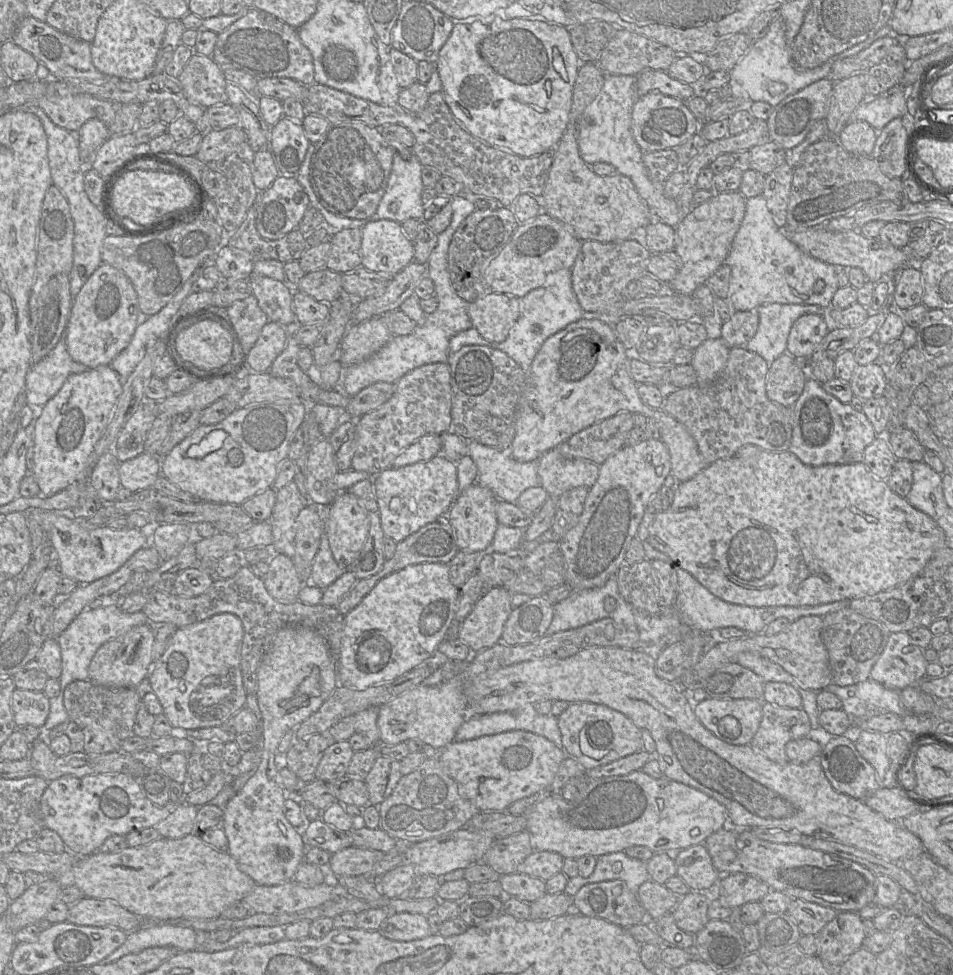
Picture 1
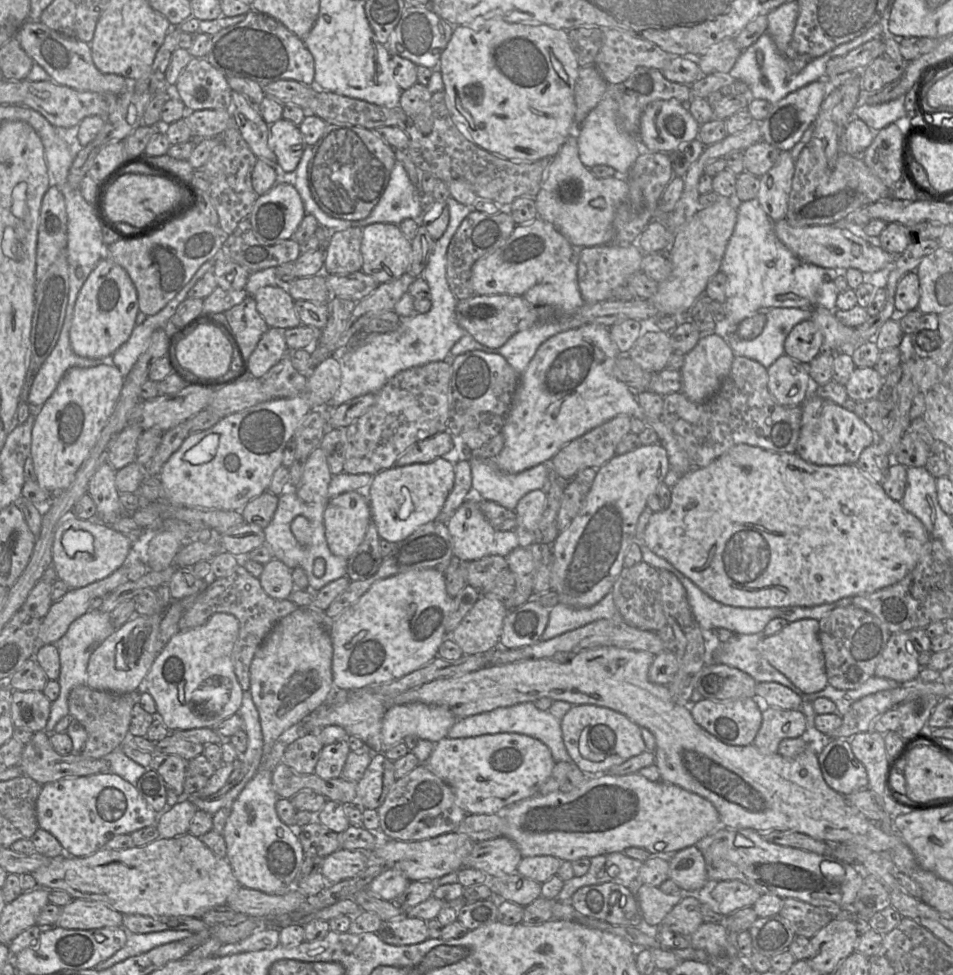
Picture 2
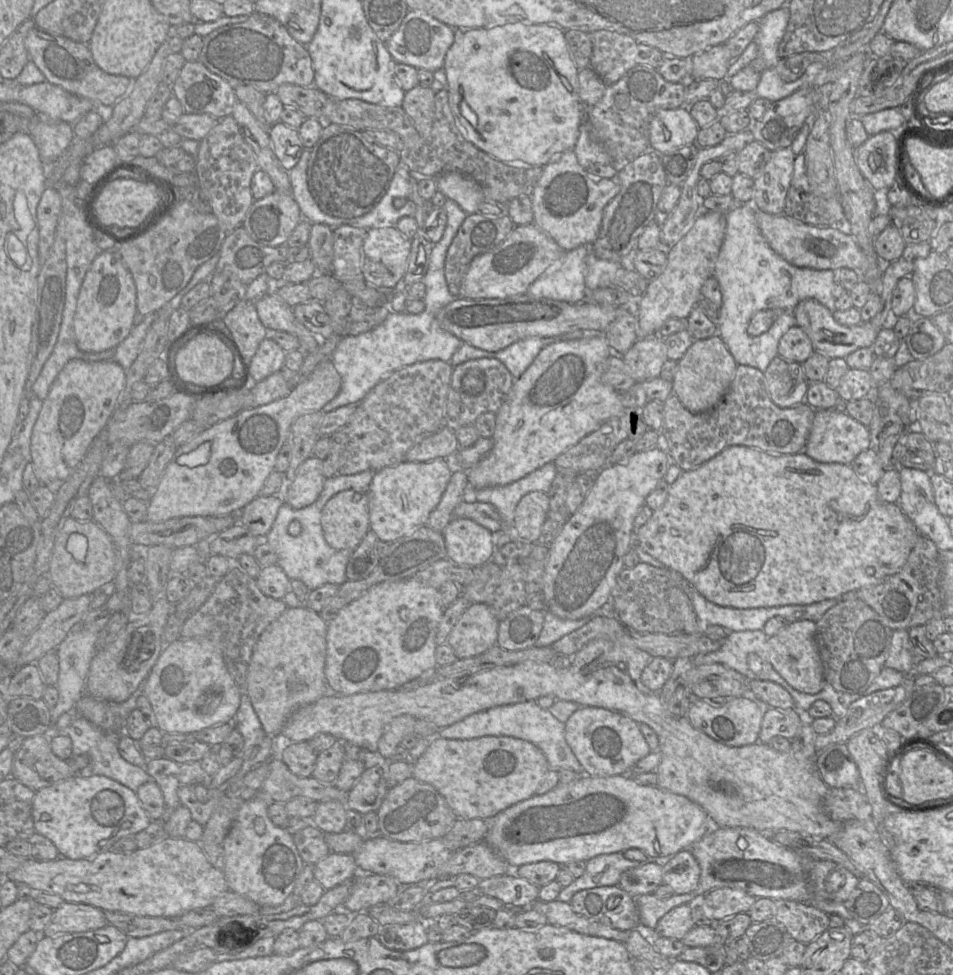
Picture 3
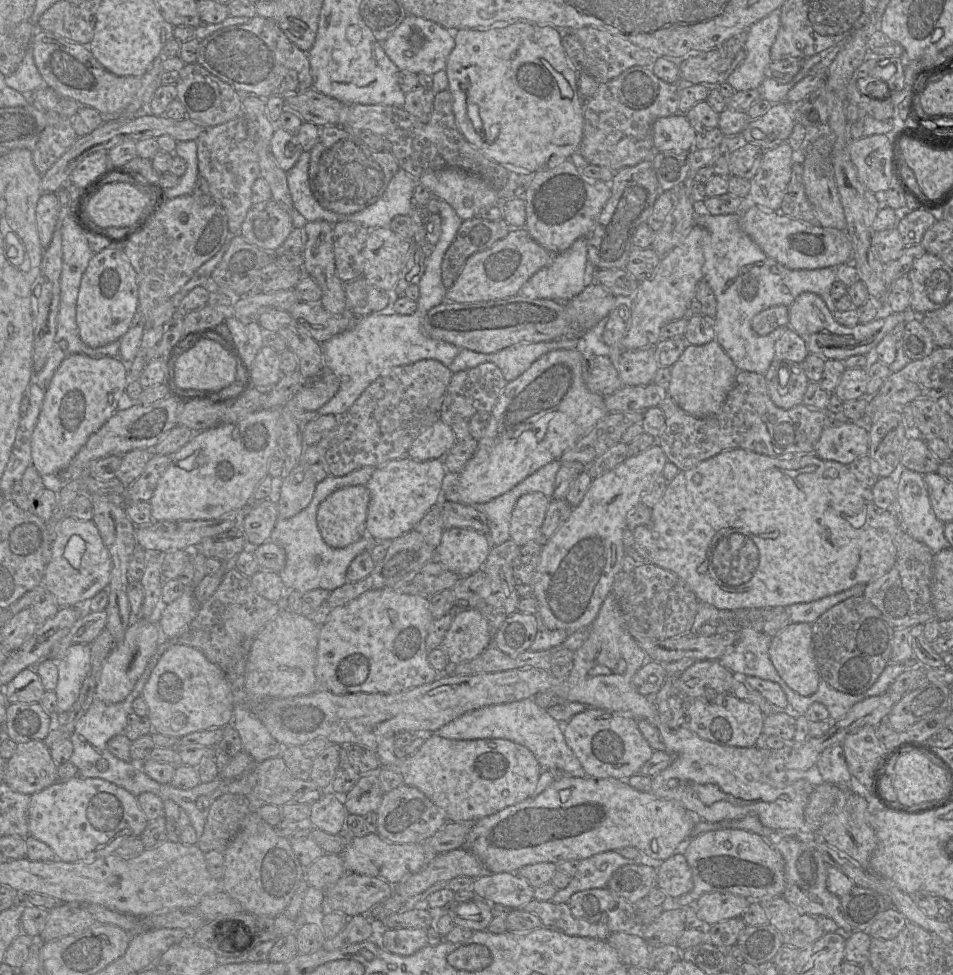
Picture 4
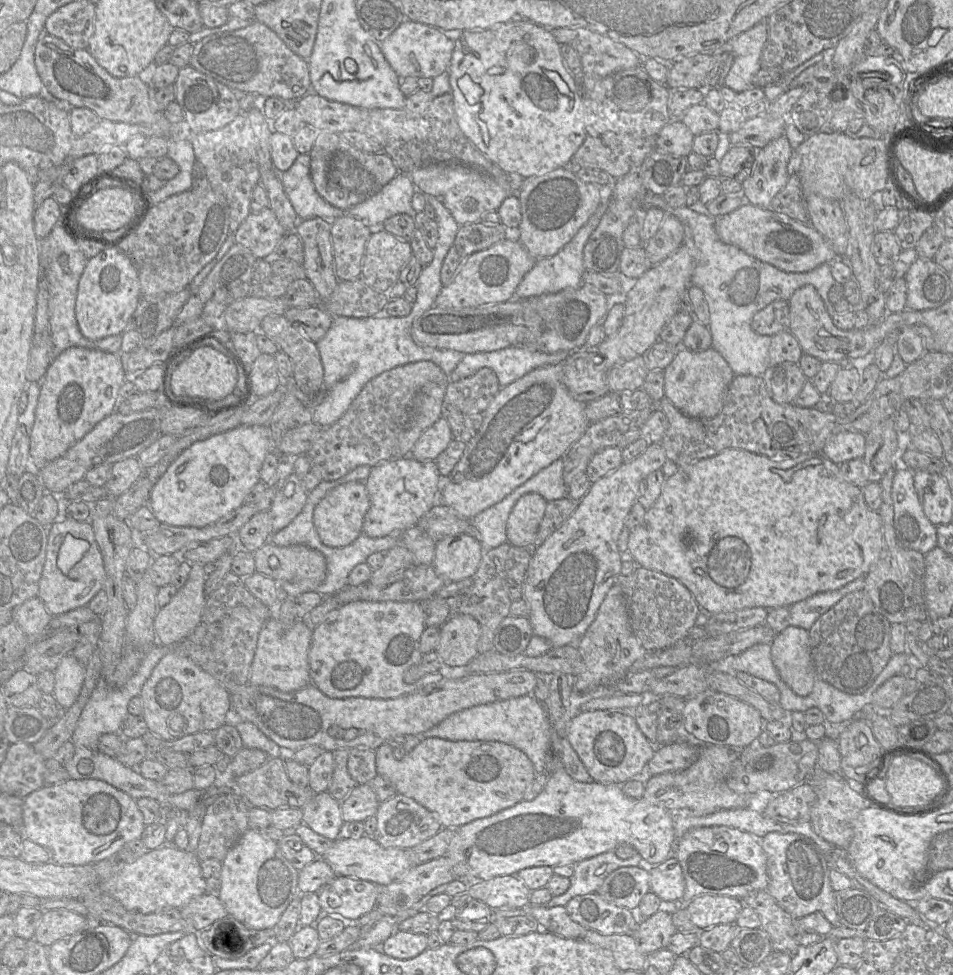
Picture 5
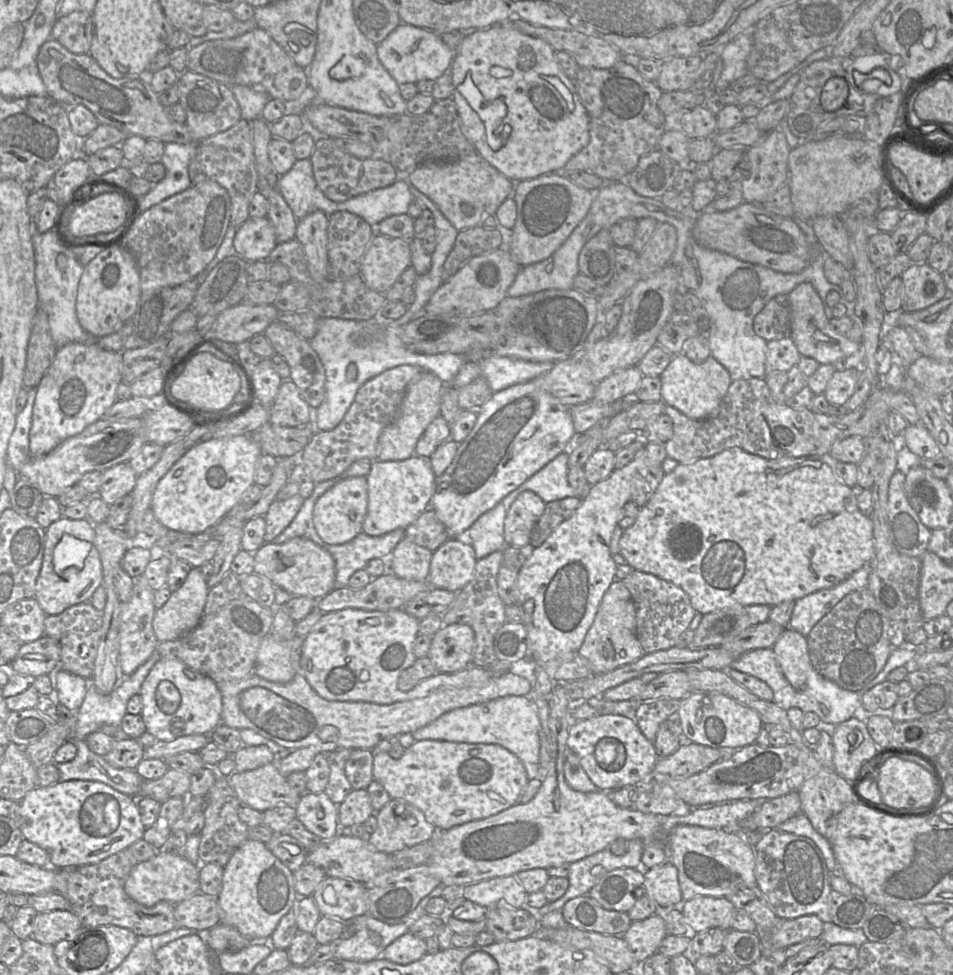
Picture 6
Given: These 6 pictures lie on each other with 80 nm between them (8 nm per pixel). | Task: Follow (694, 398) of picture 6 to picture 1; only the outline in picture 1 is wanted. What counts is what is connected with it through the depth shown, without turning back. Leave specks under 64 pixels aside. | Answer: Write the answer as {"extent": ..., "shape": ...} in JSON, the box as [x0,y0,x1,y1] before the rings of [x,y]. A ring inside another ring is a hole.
{"extent":[691,338,730,385],"shape":[[[721,338],[706,339],[694,350],[691,365],[697,375],[695,385],[706,385],[713,381],[725,367],[730,348]]]}

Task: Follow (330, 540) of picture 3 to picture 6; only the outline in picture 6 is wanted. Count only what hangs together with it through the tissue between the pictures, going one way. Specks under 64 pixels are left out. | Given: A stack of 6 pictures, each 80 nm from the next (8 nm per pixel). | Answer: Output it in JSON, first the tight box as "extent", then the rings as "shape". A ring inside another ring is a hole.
{"extent":[313,476,367,545],"shape":[[[356,476],[344,479],[317,500],[313,510],[314,527],[324,542],[332,545],[346,543],[362,532],[367,509],[367,477]]]}

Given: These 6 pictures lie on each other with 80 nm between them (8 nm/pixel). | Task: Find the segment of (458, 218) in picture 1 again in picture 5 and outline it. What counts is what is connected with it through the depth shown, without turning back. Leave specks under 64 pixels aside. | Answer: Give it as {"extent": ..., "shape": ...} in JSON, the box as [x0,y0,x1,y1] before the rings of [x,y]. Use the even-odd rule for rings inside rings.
{"extent":[313,195,465,428],"shape":[[[426,195],[426,200],[436,212],[438,241],[433,249],[431,263],[423,267],[416,282],[417,298],[412,310],[405,317],[388,316],[381,312],[372,317],[335,317],[326,335],[316,345],[324,368],[323,400],[313,411],[313,421],[323,428],[337,422],[348,410],[363,387],[385,371],[405,364],[431,361],[450,376],[465,354],[457,350],[435,349],[416,345],[411,336],[413,323],[435,304],[443,288],[441,268],[443,261],[454,243],[460,225],[449,210],[437,198]]]}

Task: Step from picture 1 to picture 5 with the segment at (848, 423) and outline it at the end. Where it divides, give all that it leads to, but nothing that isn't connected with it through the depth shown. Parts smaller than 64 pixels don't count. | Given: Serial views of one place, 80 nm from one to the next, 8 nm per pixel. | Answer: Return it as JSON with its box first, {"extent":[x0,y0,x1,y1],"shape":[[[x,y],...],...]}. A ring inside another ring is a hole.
{"extent":[822,431,866,464],"shape":[[[842,431],[832,435],[826,441],[822,454],[835,464],[863,458],[865,454],[866,434]]]}

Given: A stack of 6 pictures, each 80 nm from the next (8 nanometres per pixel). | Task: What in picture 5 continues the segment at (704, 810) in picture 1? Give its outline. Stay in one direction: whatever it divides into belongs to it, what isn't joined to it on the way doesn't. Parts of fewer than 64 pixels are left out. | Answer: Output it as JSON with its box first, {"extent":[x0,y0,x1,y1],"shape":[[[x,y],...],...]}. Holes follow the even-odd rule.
{"extent":[444,767,674,882],"shape":[[[561,767],[548,776],[545,788],[533,800],[522,800],[496,814],[457,828],[444,856],[452,861],[456,877],[454,880],[478,882],[498,876],[516,875],[520,870],[531,867],[578,863],[613,851],[621,844],[633,846],[643,859],[659,865],[667,860],[673,840],[674,824],[669,810],[649,803],[644,798],[626,796],[621,784],[576,781]]]}

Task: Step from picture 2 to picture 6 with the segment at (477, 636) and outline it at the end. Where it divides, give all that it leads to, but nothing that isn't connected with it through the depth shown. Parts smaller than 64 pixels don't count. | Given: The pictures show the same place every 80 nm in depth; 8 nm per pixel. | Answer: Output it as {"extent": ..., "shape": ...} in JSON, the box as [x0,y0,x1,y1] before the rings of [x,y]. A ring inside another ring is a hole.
{"extent":[428,625,475,672],"shape":[[[443,625],[432,637],[428,657],[436,672],[457,672],[471,665],[474,647],[475,633],[469,625]]]}

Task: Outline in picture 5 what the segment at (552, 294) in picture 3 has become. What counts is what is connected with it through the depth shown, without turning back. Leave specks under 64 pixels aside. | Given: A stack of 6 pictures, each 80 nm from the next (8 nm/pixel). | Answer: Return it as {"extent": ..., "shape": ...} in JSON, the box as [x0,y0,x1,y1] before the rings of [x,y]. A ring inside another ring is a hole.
{"extent":[515,186,612,299],"shape":[[[612,186],[601,187],[601,203],[597,211],[582,226],[576,235],[557,254],[552,257],[537,259],[532,269],[523,277],[516,288],[515,298],[528,299],[544,294],[552,294],[564,290],[574,290],[583,284],[583,273],[586,271],[583,262],[583,250],[590,235],[600,223],[603,214],[606,212],[611,199]]]}

